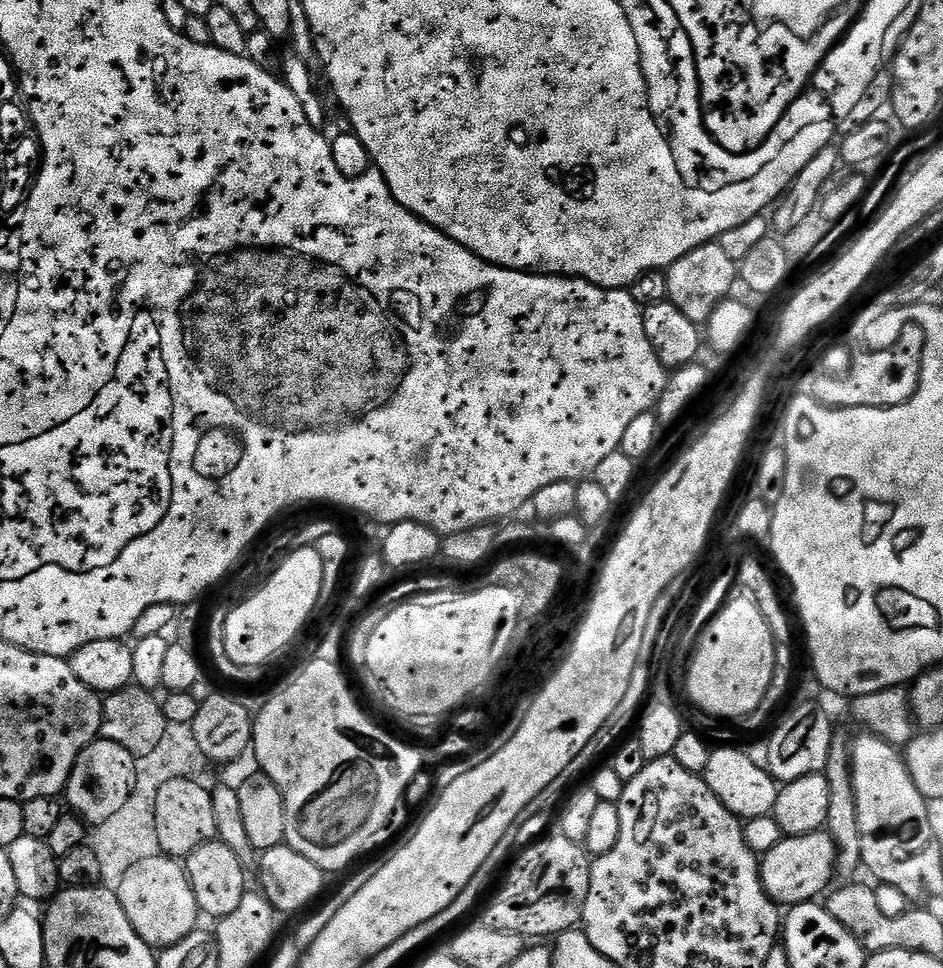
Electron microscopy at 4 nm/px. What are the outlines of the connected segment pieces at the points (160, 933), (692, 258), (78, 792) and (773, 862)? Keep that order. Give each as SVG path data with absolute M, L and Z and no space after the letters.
M159 854L134 862L122 878L122 886L116 891L130 926L152 947L163 950L177 944L197 928L202 913L194 898L194 890L188 881L185 865L179 859Z
M713 242L698 246L690 250L690 254L678 258L678 262L666 269L666 275L668 299L678 306L678 310L682 310L682 314L686 314L686 318L690 318L690 322L704 326L715 308L733 295L732 287L738 284L738 264L731 260L718 242Z
M97 738L88 744L74 762L74 770L68 779L66 797L73 813L89 825L100 825L118 814L126 806L135 786L135 764L137 757L130 754L118 742Z
M827 830L810 832L801 836L785 836L774 850L763 853L760 860L760 877L769 898L780 906L807 904L816 896L827 893L836 870L836 843Z

